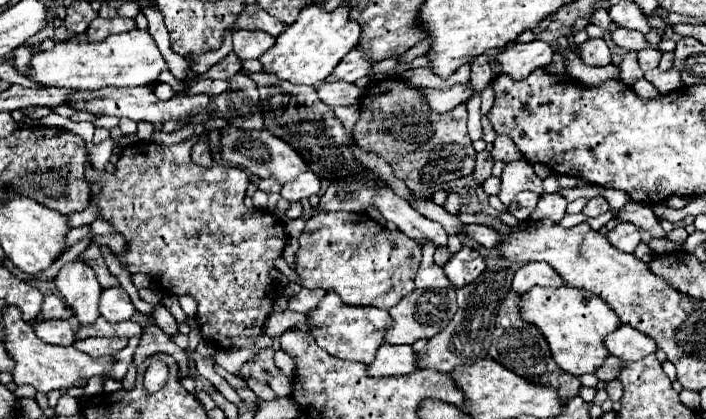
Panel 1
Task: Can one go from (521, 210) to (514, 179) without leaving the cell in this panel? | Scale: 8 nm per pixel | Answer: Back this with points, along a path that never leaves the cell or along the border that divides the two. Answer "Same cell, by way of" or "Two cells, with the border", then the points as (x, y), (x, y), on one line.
Two cells, with the border (508, 207), (509, 204), (511, 204), (511, 202), (517, 197), (517, 194), (520, 194), (525, 190), (530, 190), (540, 195)

